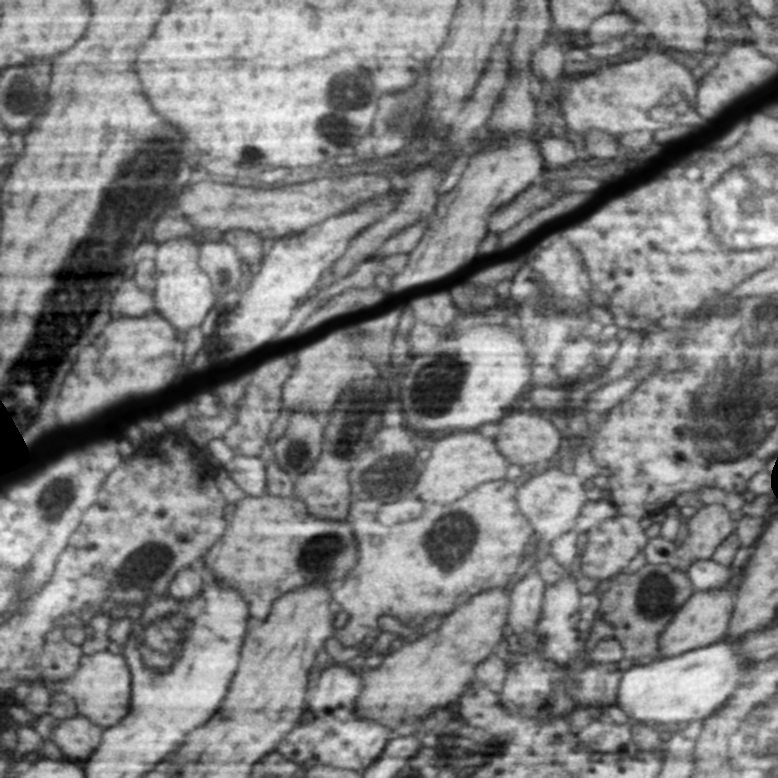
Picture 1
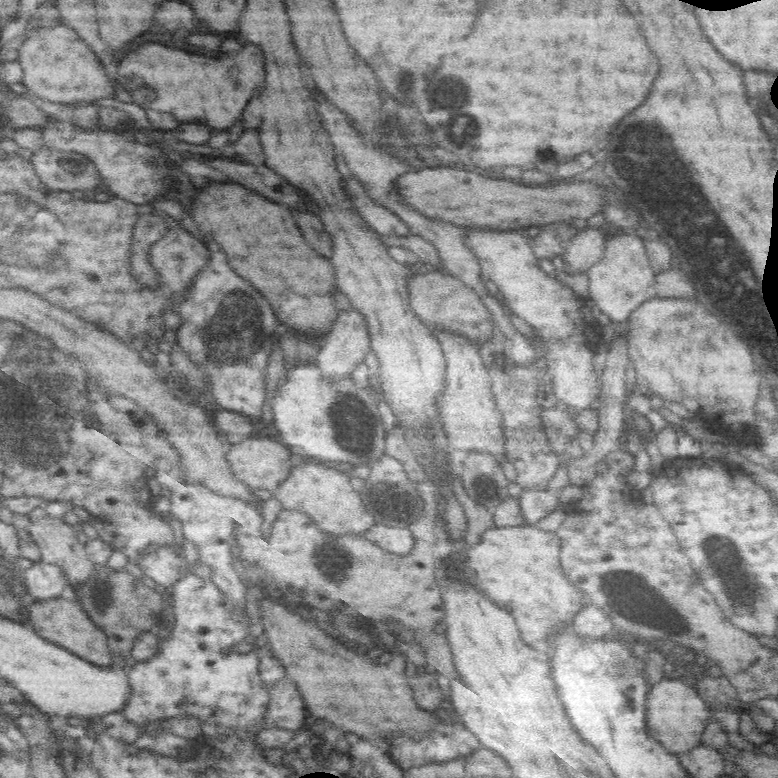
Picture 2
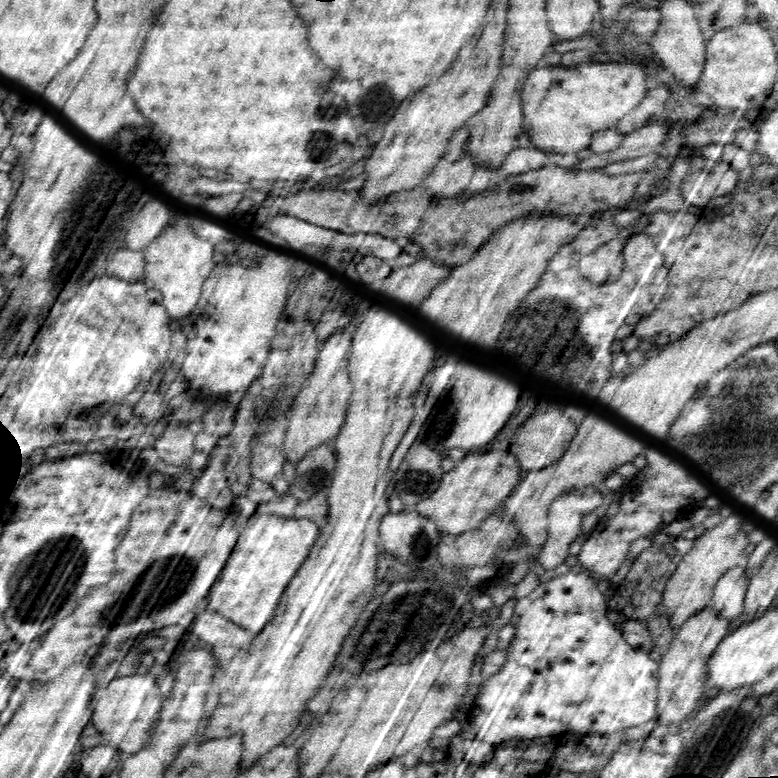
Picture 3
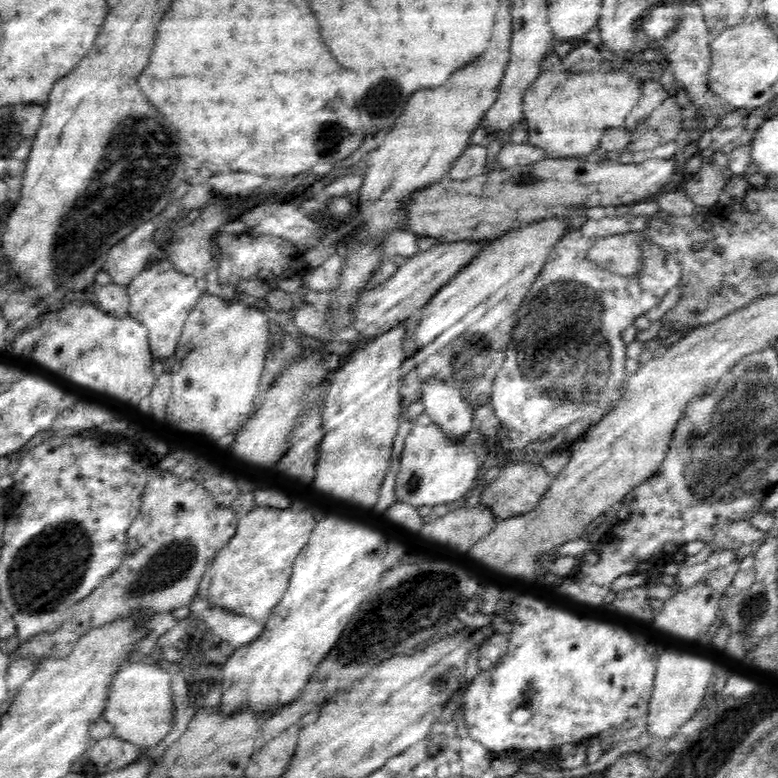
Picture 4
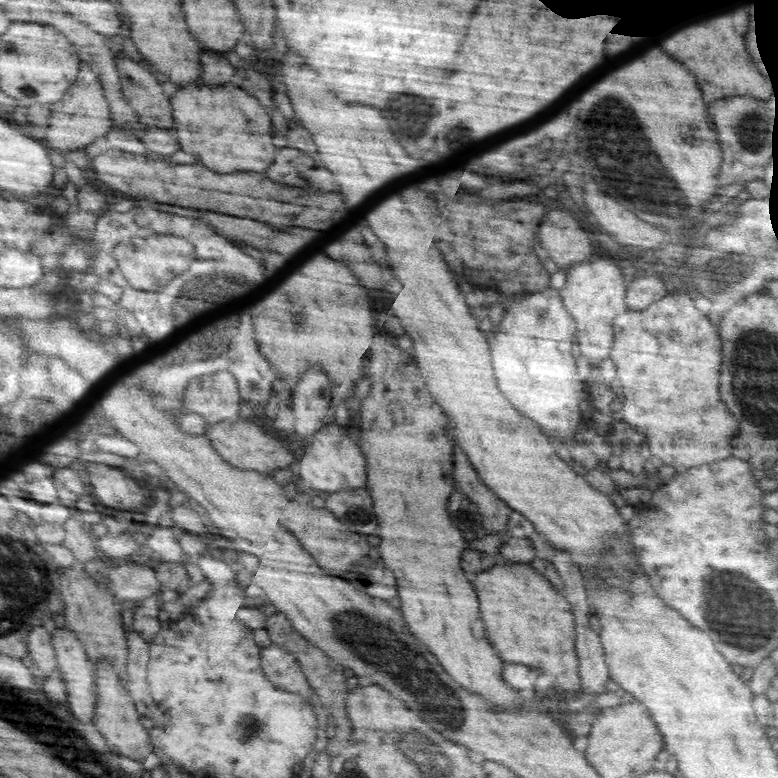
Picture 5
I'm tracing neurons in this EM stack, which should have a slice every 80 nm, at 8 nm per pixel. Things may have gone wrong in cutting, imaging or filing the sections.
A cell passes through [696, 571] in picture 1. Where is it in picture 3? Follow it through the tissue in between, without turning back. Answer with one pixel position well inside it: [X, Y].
[729, 593]

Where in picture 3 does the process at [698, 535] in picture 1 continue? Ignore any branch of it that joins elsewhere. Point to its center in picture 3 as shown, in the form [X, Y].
[716, 552]

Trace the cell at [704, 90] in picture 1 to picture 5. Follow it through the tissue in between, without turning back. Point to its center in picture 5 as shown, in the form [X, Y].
[34, 65]

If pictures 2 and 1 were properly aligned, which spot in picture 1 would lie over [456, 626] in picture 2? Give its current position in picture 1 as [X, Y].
[329, 607]

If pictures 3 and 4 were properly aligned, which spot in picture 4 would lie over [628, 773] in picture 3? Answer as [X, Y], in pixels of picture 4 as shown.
[626, 772]

